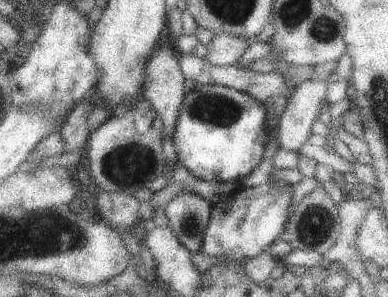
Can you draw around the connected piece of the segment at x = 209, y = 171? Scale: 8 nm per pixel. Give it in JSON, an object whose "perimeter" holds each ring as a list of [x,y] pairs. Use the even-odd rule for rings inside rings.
{"perimeter":[[[195,85],[184,98],[173,133],[178,163],[196,178],[230,183],[248,177],[260,163],[269,139],[267,107],[261,100],[221,85]]]}

